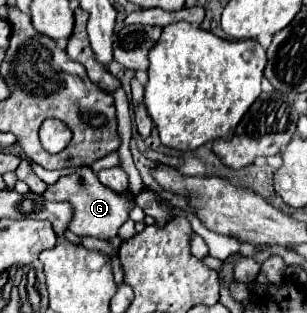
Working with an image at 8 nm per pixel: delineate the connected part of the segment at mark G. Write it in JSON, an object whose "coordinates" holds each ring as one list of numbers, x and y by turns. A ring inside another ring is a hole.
{"coordinates":[[78,167,76,173,60,177,52,187,44,193,46,201,68,201,74,209,72,221,68,223,68,229,74,235,92,235,98,239,110,239,118,233,120,225,130,217,130,209,134,207,134,199,124,197,110,187,102,185,96,173,90,167]]}

